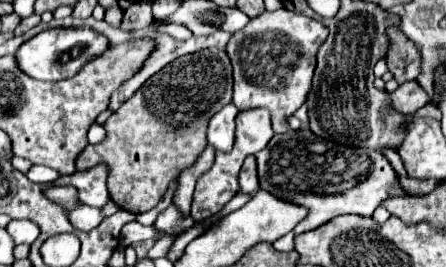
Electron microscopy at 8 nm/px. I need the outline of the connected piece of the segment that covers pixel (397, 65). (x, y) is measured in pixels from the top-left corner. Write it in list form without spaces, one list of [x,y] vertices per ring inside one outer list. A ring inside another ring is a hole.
[[[398,30],[388,32],[392,36],[392,48],[388,50],[388,70],[398,84],[414,80],[420,72],[420,50]]]

